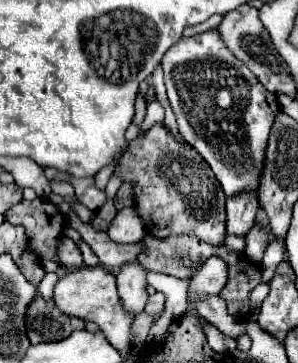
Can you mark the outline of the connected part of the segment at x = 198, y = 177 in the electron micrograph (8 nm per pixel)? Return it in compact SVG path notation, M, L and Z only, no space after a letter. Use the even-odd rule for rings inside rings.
M156 124L146 136L130 142L116 174L132 182L138 214L148 220L148 230L156 238L172 234L194 234L212 246L224 244L226 238L226 196L214 172L188 144L178 144L172 134Z

